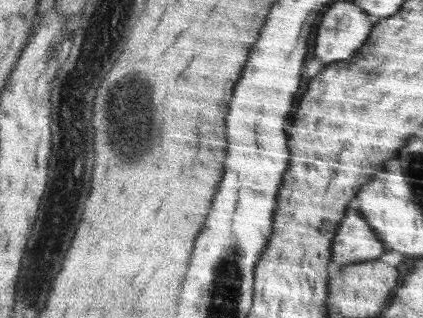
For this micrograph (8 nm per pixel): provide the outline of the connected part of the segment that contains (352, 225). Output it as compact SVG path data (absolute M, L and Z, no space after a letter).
M351 211L339 229L339 243L334 245L334 263L332 274L338 269L360 262L379 260L388 251L382 236L374 230L371 223L363 217L361 211Z

